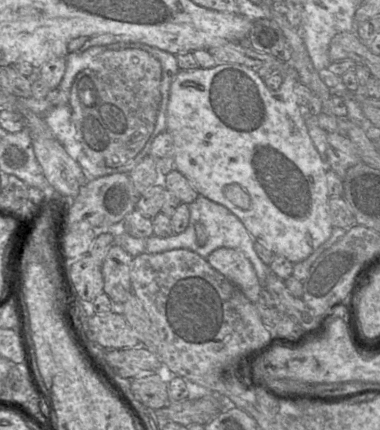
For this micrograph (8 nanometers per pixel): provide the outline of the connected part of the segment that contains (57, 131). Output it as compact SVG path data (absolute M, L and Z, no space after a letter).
M69 105L54 106L44 121L54 134L54 138L63 146L68 155L75 160L90 178L98 178L116 173L130 173L147 155L149 155L152 139L149 138L144 148L129 162L118 167L100 167L94 164L83 152L76 139L75 127L71 120Z

